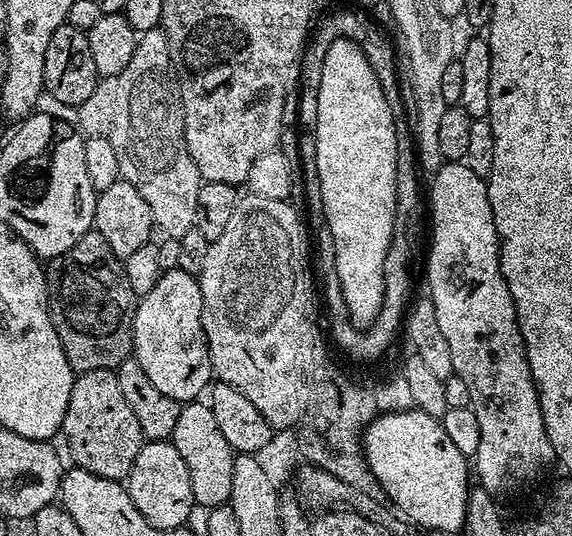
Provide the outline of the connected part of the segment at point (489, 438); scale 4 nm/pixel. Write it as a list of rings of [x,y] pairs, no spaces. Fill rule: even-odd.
[[[446,162],[434,175],[432,180],[432,193],[426,196],[427,203],[430,205],[430,236],[432,232],[432,245],[428,248],[428,292],[427,295],[434,302],[434,314],[438,314],[438,327],[442,330],[442,335],[446,337],[446,342],[450,346],[450,358],[454,358],[454,375],[462,378],[466,382],[466,387],[470,389],[472,399],[472,409],[474,414],[478,414],[478,426],[482,430],[482,439],[478,445],[478,454],[474,458],[474,476],[478,479],[479,487],[485,488],[494,498],[501,498],[507,492],[516,492],[519,488],[527,486],[531,480],[536,480],[551,464],[554,464],[554,453],[550,446],[550,438],[546,434],[546,426],[542,418],[540,409],[540,395],[536,392],[536,383],[530,374],[530,362],[526,358],[524,349],[524,339],[520,333],[520,327],[516,321],[516,307],[512,301],[510,290],[502,278],[500,269],[500,239],[494,226],[494,214],[490,210],[490,198],[488,197],[487,179],[463,162]]]

